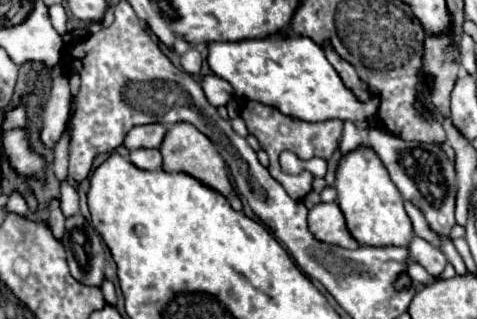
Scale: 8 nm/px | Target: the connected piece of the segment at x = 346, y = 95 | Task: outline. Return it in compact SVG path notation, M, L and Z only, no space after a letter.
M274 34L262 40L240 42L210 42L208 66L222 80L230 82L242 100L256 100L266 106L278 108L286 116L304 122L324 120L374 120L378 98L370 96L366 102L356 102L354 94L342 84L338 72L326 60L324 50L310 38L292 34Z

